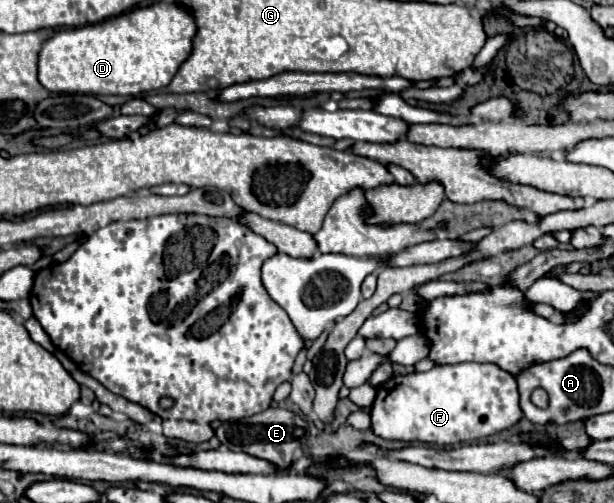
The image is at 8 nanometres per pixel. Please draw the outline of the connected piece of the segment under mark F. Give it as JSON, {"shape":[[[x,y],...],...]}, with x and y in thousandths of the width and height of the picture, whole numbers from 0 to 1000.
{"shape":[[[746,722],[733,730],[704,730],[694,742],[671,742],[632,753],[625,765],[612,769],[612,793],[606,801],[603,829],[609,861],[625,873],[739,885],[792,869],[801,861],[814,861],[834,849],[850,829],[850,817],[844,805],[840,753],[834,753],[831,742],[818,738],[801,722]]]}

